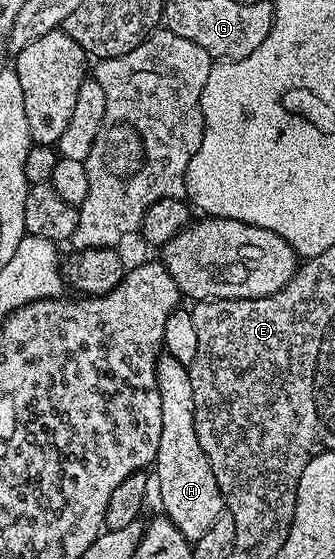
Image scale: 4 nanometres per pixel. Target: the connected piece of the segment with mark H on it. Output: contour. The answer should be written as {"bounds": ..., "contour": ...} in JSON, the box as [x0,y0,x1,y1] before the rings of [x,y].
{"bounds":[154,355,225,542],"contour":[[[161,355],[156,361],[156,377],[162,398],[162,439],[154,465],[154,488],[160,491],[163,515],[189,542],[195,542],[225,512],[224,499],[218,490],[218,478],[210,470],[210,458],[206,458],[194,430],[194,390],[190,390],[188,365]]]}

